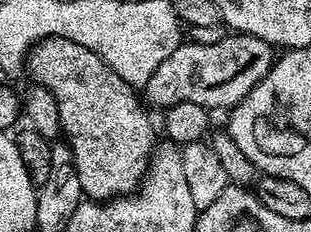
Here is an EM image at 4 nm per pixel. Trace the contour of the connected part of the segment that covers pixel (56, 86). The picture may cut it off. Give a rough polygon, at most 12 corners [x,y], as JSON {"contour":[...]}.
{"contour":[[51,35],[26,74],[57,99],[91,201],[131,194],[157,146],[136,88]]}

